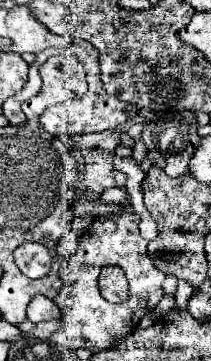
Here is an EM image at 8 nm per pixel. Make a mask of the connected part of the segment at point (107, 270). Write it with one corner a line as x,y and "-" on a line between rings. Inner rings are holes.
104,267
100,273
100,291
111,303
121,303
129,297
128,279
120,267

